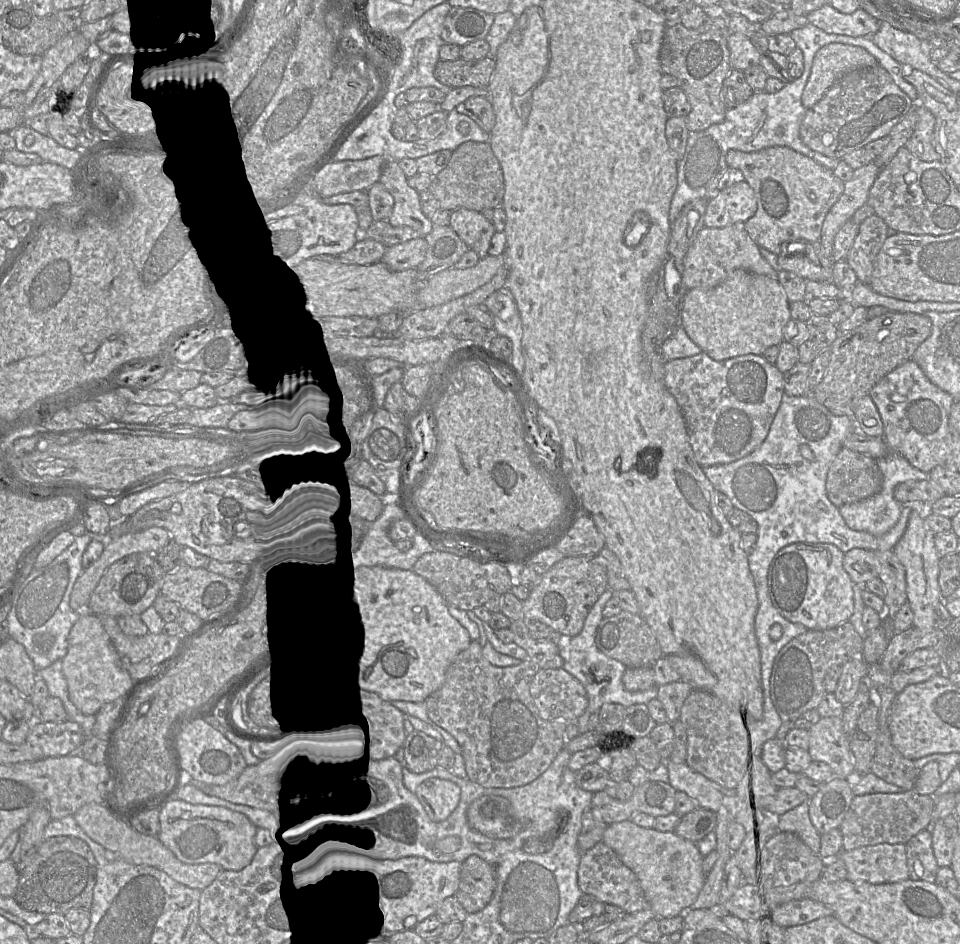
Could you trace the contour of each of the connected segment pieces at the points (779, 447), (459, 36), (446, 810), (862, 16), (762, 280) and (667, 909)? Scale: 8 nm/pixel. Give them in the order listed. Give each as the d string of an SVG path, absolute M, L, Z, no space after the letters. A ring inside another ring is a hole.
M784 394L768 435L758 449L728 464L703 467L714 488L725 494L736 509L751 515L758 524L757 543L748 555L748 563L758 597L755 633L760 650L763 687L761 744L775 738L782 723L769 690L774 660L787 643L808 630L802 624L787 620L772 603L768 573L776 554L785 546L797 542L829 543L844 553L854 548L892 550L907 527L910 508L902 506L898 521L883 536L853 530L845 523L839 508L829 500L826 491L828 470L843 447L844 439L853 432L853 425L853 417L832 414L811 394L797 397ZM774 624L779 624L783 630L777 640L770 637L770 629Z
M452 7L442 24L440 37L444 43L460 47L485 39L495 15L472 7Z
M440 778L425 781L415 794L430 819L435 822L448 819L461 800L460 787L450 780Z
M825 4L806 15L808 23L826 33L847 35L850 37L870 37L880 26L879 21L859 8L851 14L843 14Z
M743 269L733 271L725 281L712 289L687 290L680 307L680 325L690 339L716 361L747 354L762 355L767 348L780 345L784 341L784 327L790 319L790 304L779 281Z
M625 820L608 825L602 841L637 876L647 900L647 906L654 912L655 919L680 915L681 911L692 906L705 884L704 857L696 844L679 837L675 832L643 828L631 820Z

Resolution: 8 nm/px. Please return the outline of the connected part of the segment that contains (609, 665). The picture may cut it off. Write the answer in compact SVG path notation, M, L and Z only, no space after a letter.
M608 588L602 593L586 616L582 631L572 637L567 646L559 647L557 654L563 659L562 668L574 676L587 692L588 705L583 714L575 720L575 724L579 727L579 733L581 734L598 729L598 716L603 704L617 703L624 707L634 704L647 704L650 700L656 698L658 693L659 686L653 686L650 689L638 692L626 690L622 683L622 676L627 667L623 663L604 655L595 644L596 630L603 619L602 610L606 602L613 596L612 592L613 590Z

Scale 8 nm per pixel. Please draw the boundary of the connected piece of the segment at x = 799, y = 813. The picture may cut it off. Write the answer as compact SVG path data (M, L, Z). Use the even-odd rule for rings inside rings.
M810 797L800 805L776 818L776 828L800 838L814 853L819 854L821 835L812 824L809 816Z

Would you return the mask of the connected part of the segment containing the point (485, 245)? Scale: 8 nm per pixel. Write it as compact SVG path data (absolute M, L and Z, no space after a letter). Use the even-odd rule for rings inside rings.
M464 208L452 211L449 214L449 225L481 259L489 255L490 242L496 231L493 223L481 212Z

